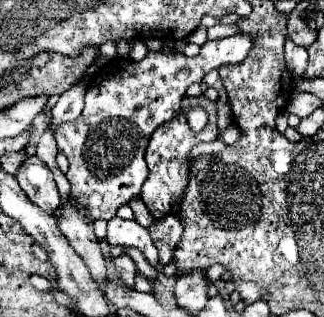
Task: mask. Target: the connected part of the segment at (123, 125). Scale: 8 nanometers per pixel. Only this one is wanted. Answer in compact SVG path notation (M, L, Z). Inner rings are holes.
M236 34L208 40L196 58L188 58L180 52L148 52L142 62L116 58L102 66L88 86L82 116L74 122L60 124L54 132L58 148L66 154L70 164L66 172L72 186L70 202L84 206L92 218L114 218L122 204L128 204L130 198L140 194L148 178L144 150L150 134L180 112L186 88L194 82L202 82L202 76L210 70L244 62L252 44L254 38L250 34Z

